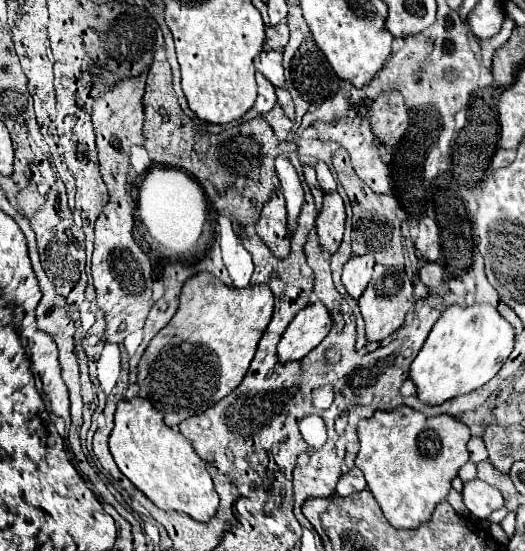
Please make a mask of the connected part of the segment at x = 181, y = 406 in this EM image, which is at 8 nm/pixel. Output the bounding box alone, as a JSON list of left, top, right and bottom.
[138,272,274,428]

